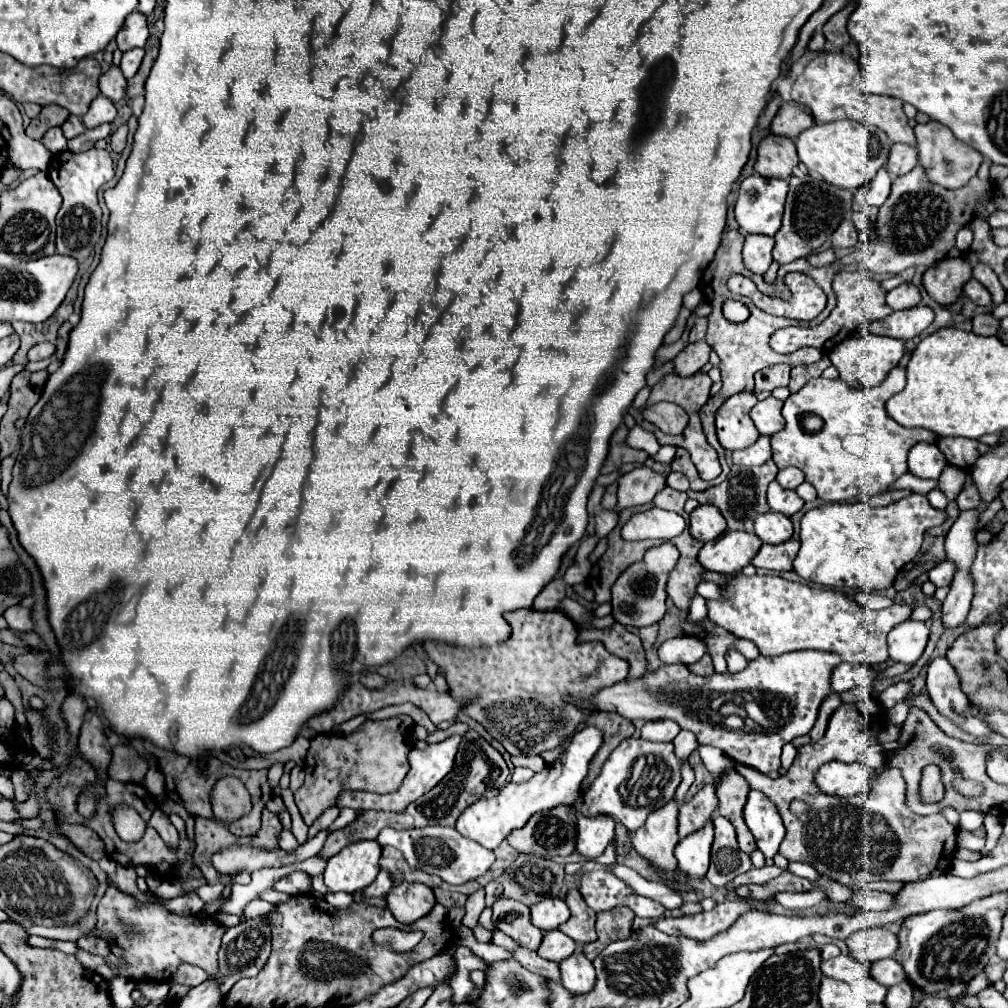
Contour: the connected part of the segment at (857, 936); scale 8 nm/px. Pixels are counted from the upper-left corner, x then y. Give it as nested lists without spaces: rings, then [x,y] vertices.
[[[874,927],[856,931],[846,939],[846,945],[854,959],[870,965],[874,961],[892,957],[898,949],[898,937],[884,927]]]

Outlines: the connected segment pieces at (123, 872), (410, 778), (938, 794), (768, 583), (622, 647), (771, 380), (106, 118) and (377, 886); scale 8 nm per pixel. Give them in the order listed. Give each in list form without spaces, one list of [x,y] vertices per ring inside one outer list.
[[[116,865],[116,875],[110,875],[108,877],[114,885],[118,885],[120,891],[132,895],[134,899],[142,901],[142,903],[148,903],[150,899],[136,887],[136,871],[134,867],[124,867],[124,865]]]
[[[452,735],[440,743],[432,743],[428,745],[424,751],[412,747],[410,749],[410,773],[406,775],[402,787],[396,793],[388,793],[388,795],[374,795],[368,791],[342,791],[340,799],[338,799],[338,807],[350,807],[350,809],[376,809],[376,811],[394,811],[400,813],[404,811],[404,807],[408,807],[412,801],[416,801],[418,797],[422,797],[424,793],[428,793],[432,787],[436,787],[444,775],[448,775],[454,767],[454,757],[460,745],[460,737]]]
[[[928,765],[922,773],[922,781],[920,781],[920,795],[926,803],[936,803],[944,797],[946,789],[942,783],[942,771],[936,765]]]
[[[742,573],[732,575],[724,589],[726,601],[708,601],[708,617],[716,625],[724,627],[736,637],[750,639],[758,645],[762,655],[782,655],[788,651],[802,651],[802,649],[818,649],[828,653],[838,653],[842,661],[848,663],[860,663],[860,665],[880,665],[888,659],[886,651],[886,635],[892,627],[906,621],[912,613],[908,605],[892,605],[888,609],[870,611],[860,607],[856,599],[844,595],[842,591],[832,589],[814,589],[808,585],[802,585],[798,581],[782,579],[780,575],[754,575],[746,577]]]
[[[616,623],[608,629],[580,629],[580,641],[602,641],[606,649],[616,653],[618,657],[626,659],[630,663],[630,673],[626,681],[640,679],[644,673],[648,673],[648,661],[646,651],[642,647],[640,637],[630,633],[624,625]]]
[[[788,365],[764,367],[756,373],[756,391],[774,391],[776,387],[786,387],[790,379]]]
[[[98,95],[98,97],[92,101],[88,113],[82,117],[82,121],[84,121],[84,125],[86,125],[88,129],[92,129],[92,127],[98,127],[100,123],[112,123],[114,117],[116,117],[116,107],[114,107],[114,103],[112,103],[110,99],[106,99],[104,95]]]
[[[380,871],[380,873],[378,873],[378,877],[376,877],[376,881],[374,881],[368,889],[364,889],[364,891],[362,891],[362,897],[364,897],[364,899],[384,897],[384,895],[390,891],[390,887],[392,887],[390,875],[388,875],[386,871]]]

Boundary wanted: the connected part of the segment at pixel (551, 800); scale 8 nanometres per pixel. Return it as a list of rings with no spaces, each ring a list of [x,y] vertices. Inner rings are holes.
[[[584,727],[582,731],[574,733],[570,741],[566,743],[564,753],[556,759],[552,767],[544,767],[540,773],[536,773],[526,783],[508,783],[500,789],[498,797],[472,803],[456,821],[456,831],[460,835],[488,847],[496,849],[514,829],[520,829],[528,823],[528,819],[538,811],[550,811],[558,805],[572,805],[576,797],[580,795],[580,783],[588,773],[588,763],[602,745],[602,733],[596,727]]]

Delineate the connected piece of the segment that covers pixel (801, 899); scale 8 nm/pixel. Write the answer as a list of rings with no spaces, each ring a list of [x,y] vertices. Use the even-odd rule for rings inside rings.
[[[816,885],[812,891],[806,891],[806,893],[780,893],[780,895],[774,895],[774,901],[780,903],[788,911],[798,911],[798,909],[810,909],[810,907],[818,905],[824,897],[826,895]]]

